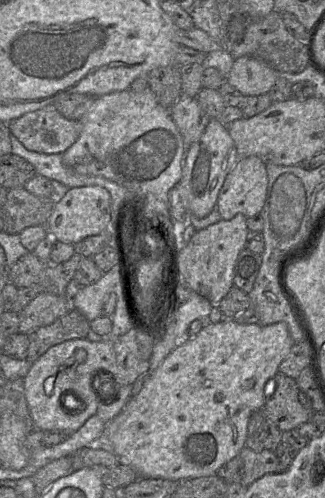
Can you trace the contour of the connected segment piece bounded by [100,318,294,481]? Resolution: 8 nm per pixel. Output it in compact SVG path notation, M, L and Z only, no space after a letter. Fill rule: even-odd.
M222 319L217 323L207 321L204 328L191 338L183 338L179 345L163 360L159 367L151 373L145 374L145 382L138 394L127 401L123 410L111 421L106 423L101 436L101 445L109 448L121 464L134 469L140 478L185 480L214 475L226 462L240 454L247 438L248 422L251 414L261 410L265 404L265 386L278 372L281 362L289 354L294 344L285 322L270 325L239 324L233 319Z

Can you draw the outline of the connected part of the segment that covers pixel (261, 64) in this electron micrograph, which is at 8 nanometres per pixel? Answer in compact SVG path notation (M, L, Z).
M243 56L234 60L227 82L244 96L267 94L280 73L261 59Z

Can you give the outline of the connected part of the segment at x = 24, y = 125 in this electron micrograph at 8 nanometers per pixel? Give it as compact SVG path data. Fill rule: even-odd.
M53 104L22 115L8 127L24 148L44 154L62 154L81 133L80 121L65 118Z

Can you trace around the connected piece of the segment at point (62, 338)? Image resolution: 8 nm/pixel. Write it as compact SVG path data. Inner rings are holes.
M75 309L58 318L53 323L27 334L29 347L26 360L34 363L49 348L62 342L86 338L90 331L90 321Z

